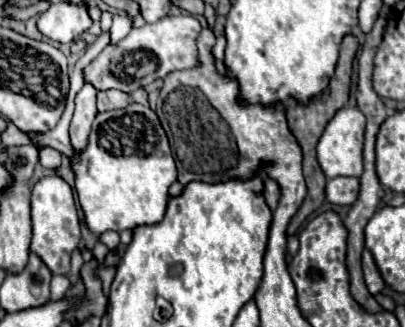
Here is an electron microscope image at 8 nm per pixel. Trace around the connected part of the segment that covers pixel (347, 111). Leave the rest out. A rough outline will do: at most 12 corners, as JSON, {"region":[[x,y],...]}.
{"region":[[340,108],[318,142],[326,178],[360,176],[366,118]]}

